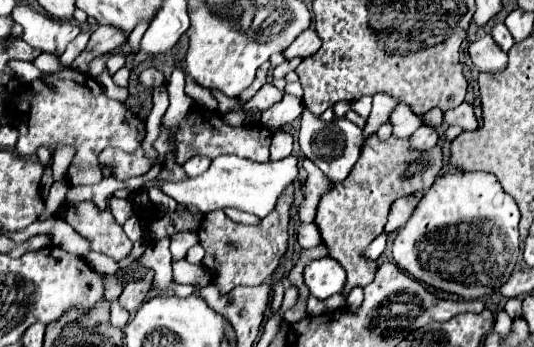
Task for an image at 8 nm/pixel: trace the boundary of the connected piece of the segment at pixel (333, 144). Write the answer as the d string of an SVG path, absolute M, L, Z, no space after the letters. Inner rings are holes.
M308 108L302 112L302 128L300 128L298 140L304 156L308 156L326 174L330 182L342 182L348 176L348 172L358 162L358 156L364 144L362 130L350 120L334 118L332 122L324 122L320 116L314 116Z

